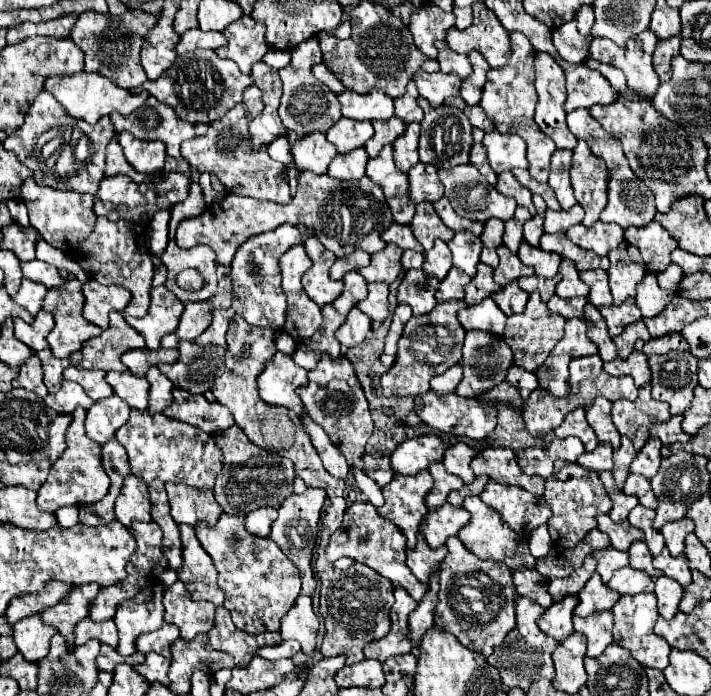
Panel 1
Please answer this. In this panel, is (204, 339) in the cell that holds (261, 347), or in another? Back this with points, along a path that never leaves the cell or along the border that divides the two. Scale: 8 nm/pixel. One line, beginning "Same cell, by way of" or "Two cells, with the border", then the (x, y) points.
Two cells, with the border (226, 351), (229, 350), (229, 344), (226, 340), (226, 334), (230, 325), (230, 320), (233, 320), (233, 317), (236, 314)

